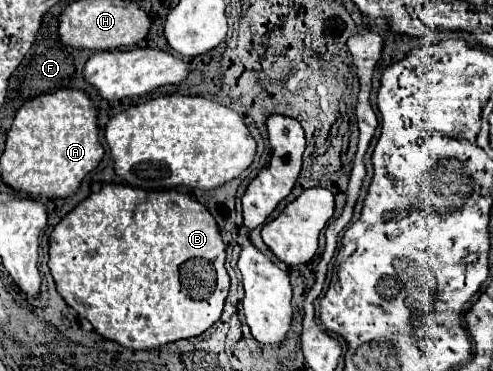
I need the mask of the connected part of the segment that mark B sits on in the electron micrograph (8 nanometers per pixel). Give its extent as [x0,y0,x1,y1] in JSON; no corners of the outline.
[50,183,230,349]

